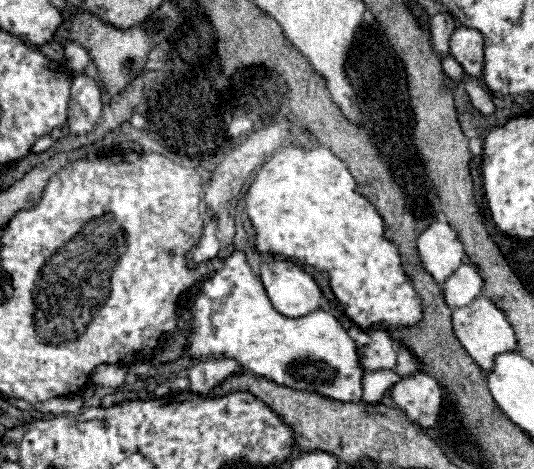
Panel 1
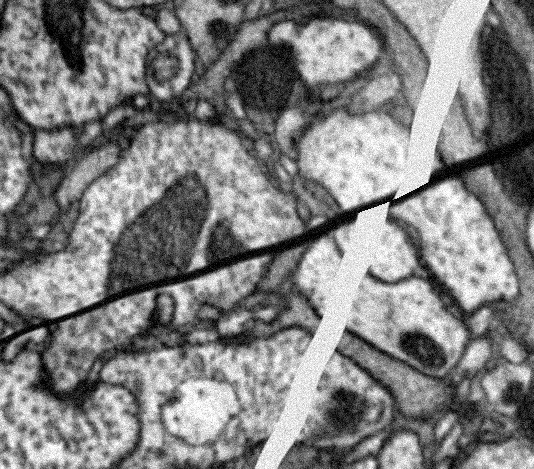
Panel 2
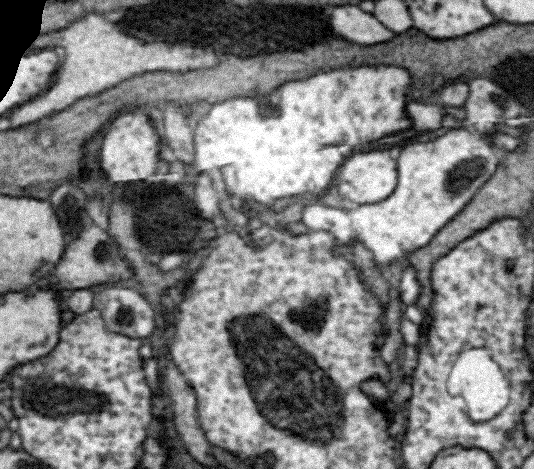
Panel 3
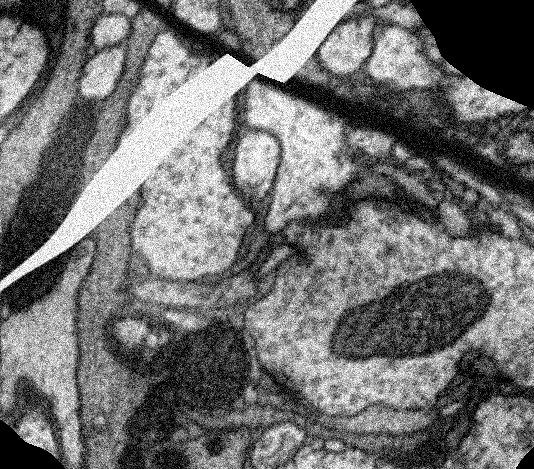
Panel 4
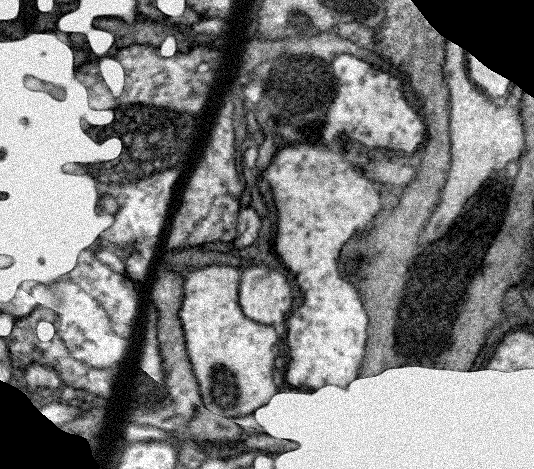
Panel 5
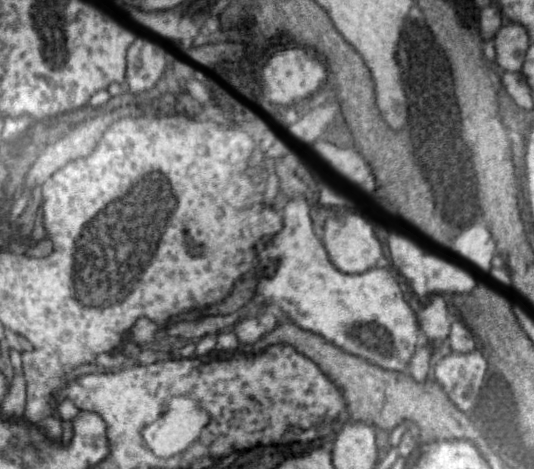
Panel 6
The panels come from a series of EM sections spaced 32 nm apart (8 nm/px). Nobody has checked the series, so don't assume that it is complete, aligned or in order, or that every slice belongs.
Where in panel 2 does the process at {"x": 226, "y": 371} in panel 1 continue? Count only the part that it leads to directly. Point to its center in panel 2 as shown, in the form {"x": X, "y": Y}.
{"x": 147, "y": 241}

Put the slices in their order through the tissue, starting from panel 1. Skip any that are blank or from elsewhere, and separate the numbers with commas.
1, 4, 6, 3, 2, 5

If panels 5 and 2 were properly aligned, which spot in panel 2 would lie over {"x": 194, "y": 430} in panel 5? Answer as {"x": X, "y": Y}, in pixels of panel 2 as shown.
{"x": 408, "y": 408}

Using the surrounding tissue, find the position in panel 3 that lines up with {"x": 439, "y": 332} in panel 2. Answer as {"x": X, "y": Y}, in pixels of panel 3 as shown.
{"x": 455, "y": 152}

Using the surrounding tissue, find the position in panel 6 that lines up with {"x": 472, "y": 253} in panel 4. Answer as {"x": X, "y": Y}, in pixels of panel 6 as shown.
{"x": 120, "y": 320}

